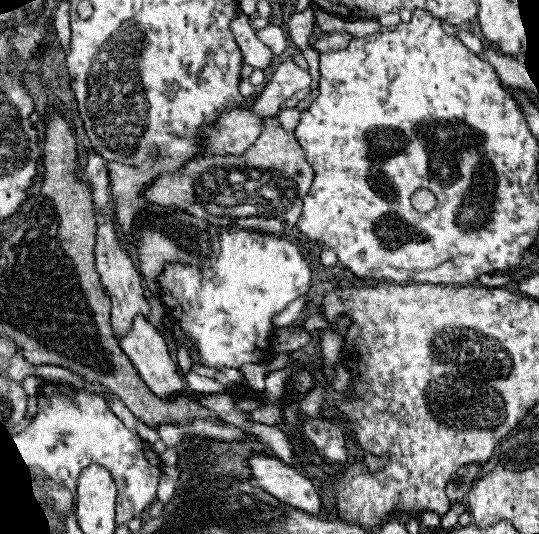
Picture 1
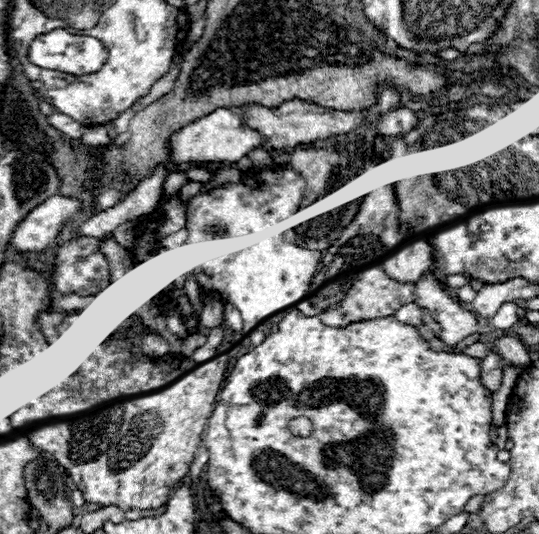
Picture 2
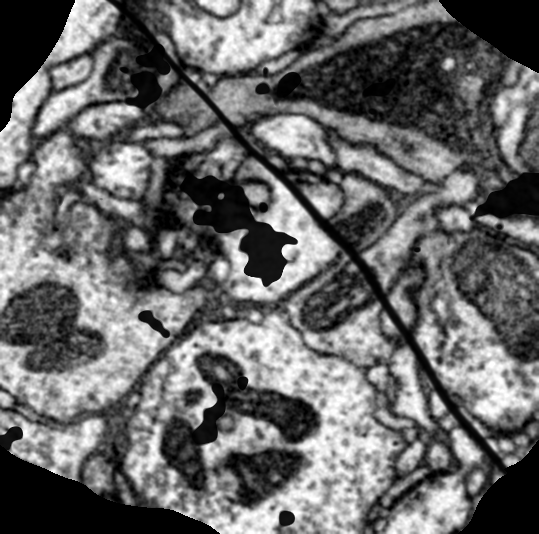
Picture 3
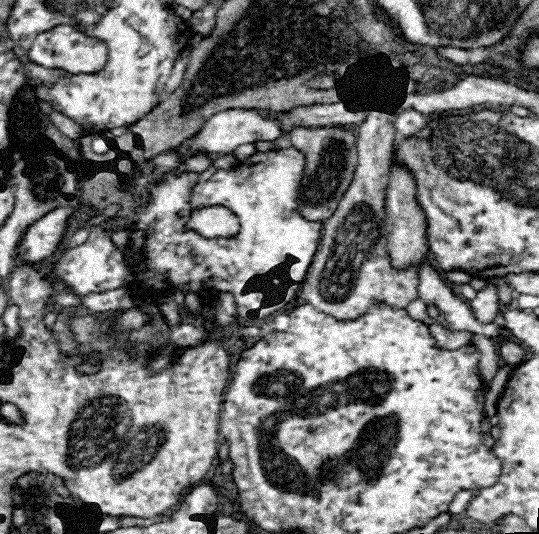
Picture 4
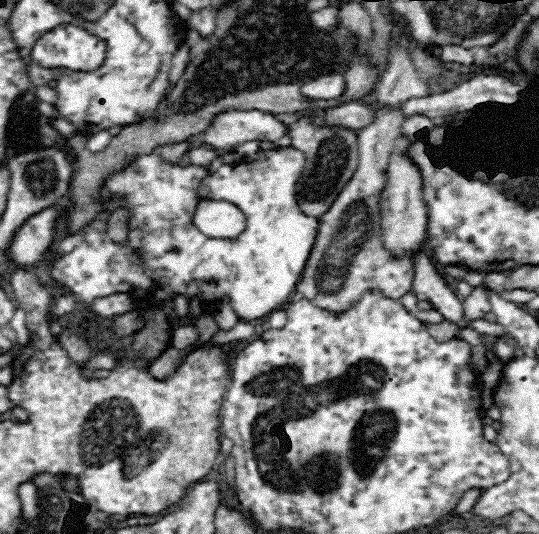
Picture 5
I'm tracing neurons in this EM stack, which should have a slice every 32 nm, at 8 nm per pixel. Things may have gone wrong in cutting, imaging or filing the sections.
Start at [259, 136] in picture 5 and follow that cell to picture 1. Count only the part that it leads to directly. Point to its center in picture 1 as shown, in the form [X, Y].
[148, 351]

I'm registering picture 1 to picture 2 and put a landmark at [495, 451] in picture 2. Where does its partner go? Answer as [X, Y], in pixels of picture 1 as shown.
[402, 24]

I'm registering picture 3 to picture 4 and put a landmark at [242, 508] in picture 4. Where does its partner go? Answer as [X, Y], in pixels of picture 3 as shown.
[125, 454]

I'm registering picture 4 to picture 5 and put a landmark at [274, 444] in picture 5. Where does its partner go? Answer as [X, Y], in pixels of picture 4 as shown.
[279, 443]

